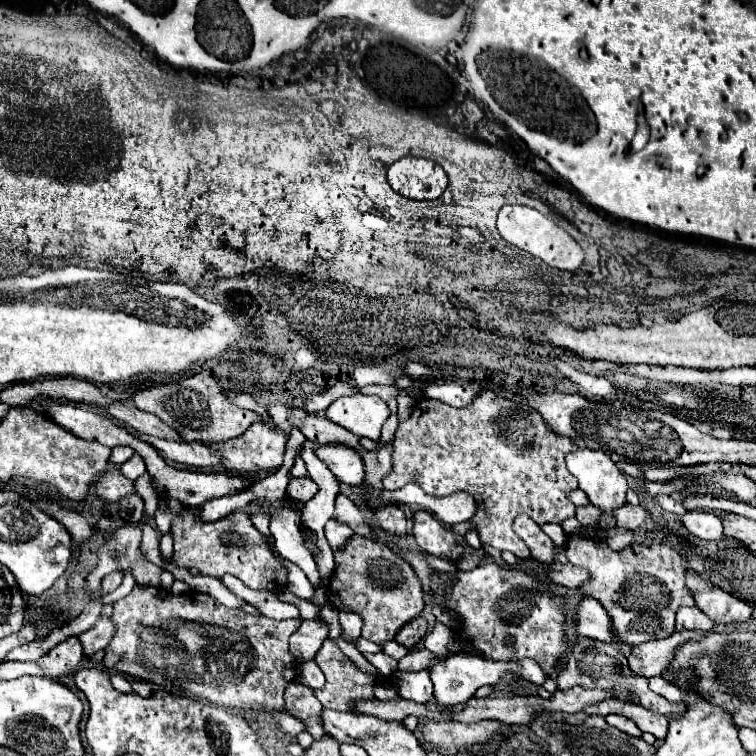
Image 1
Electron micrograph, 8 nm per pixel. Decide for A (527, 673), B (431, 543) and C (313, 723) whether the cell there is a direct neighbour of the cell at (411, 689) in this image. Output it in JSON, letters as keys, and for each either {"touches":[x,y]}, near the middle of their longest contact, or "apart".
{"A":{"touches":[431,682]},"B":"apart","C":"apart"}

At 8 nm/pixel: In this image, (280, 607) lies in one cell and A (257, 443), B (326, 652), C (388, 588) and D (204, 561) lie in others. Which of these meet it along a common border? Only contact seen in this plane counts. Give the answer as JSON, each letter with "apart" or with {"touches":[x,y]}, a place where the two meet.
{"A":"apart","B":"apart","C":"apart","D":{"touches":[247,585]}}

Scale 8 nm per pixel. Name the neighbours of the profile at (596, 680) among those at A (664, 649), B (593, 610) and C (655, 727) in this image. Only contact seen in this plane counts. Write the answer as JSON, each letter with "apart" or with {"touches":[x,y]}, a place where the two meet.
{"A":{"touches":[629,672]},"B":{"touches":[596,639]},"C":{"touches":[650,710]}}

